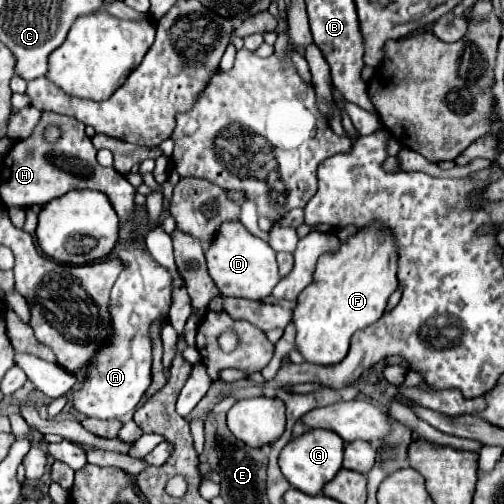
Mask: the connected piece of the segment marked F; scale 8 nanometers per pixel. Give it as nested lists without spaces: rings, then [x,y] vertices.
[[[368,223],[340,243],[340,251],[320,257],[314,281],[298,295],[294,309],[298,351],[308,363],[340,363],[356,331],[376,323],[398,287],[398,247],[396,235],[388,225]]]

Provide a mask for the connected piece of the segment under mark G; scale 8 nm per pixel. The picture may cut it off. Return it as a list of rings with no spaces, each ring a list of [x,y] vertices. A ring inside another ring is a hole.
[[[312,429],[308,433],[302,433],[294,437],[278,457],[278,465],[284,473],[284,477],[290,481],[292,487],[304,491],[306,495],[318,495],[322,487],[334,479],[334,475],[342,469],[342,451],[344,451],[344,441],[340,435],[324,429]]]

